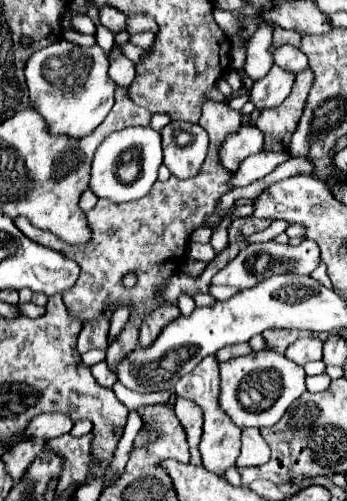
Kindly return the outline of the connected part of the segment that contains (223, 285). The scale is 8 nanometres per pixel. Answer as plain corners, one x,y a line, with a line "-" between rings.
304,240
300,246
290,246
290,244
278,244
278,242
256,242
250,244
248,248
240,250
240,254
222,270
214,276
210,284
210,294
216,300
228,300
234,294
252,288
260,280
282,274
282,272
298,272
298,274
310,274
320,262
320,252
318,246
312,240

